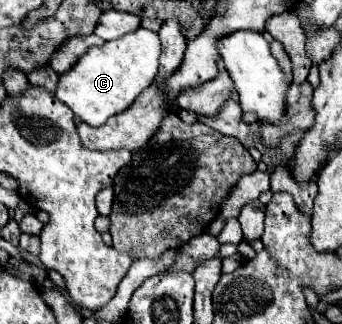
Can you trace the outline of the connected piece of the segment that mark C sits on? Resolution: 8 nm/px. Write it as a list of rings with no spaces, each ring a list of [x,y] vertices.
[[[144,27],[120,39],[108,41],[102,47],[92,47],[88,53],[84,53],[84,57],[80,57],[76,69],[60,75],[56,97],[62,95],[60,101],[68,105],[84,123],[100,127],[108,121],[108,117],[126,111],[136,101],[136,97],[154,81],[158,73],[160,53],[160,35]]]

